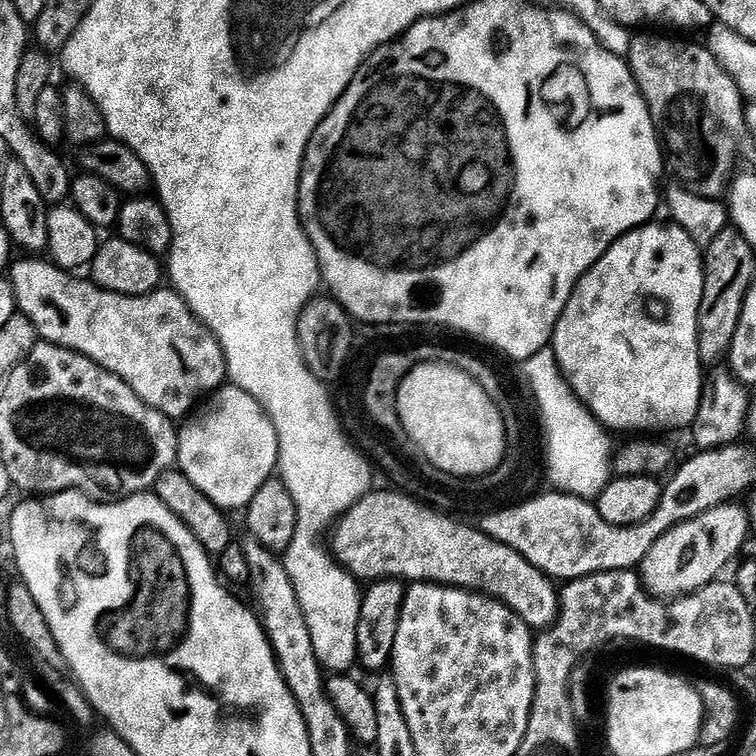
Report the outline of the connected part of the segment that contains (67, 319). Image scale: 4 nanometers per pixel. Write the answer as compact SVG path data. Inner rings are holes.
M44 258L20 260L11 265L10 281L19 315L32 324L37 337L60 348L81 352L107 372L122 378L126 386L154 410L169 418L189 415L209 394L221 387L226 380L224 352L220 344L185 306L175 291L157 290L147 296L118 296L92 283L91 279L75 280L75 275L56 267Z

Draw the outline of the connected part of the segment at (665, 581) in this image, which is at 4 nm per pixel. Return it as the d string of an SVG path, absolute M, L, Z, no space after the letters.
M729 502L719 504L678 526L674 526L654 546L650 546L650 554L641 562L638 575L649 595L652 598L675 598L677 596L689 596L694 590L702 586L713 583L716 576L736 555L740 552L740 547L744 544L744 539L748 536L748 516L739 508L739 503Z

